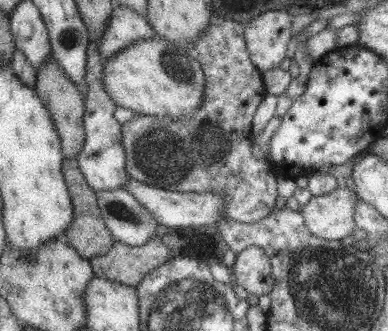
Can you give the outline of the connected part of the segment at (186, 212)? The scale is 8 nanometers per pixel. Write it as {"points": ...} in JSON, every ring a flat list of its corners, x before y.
{"points":[[127,179,127,183,123,185,131,195,145,209,155,217,157,223,165,227,201,227,201,225,214,225,223,215,223,194,215,194,215,192,174,192,165,189,159,189,151,185,135,181,135,179]]}

